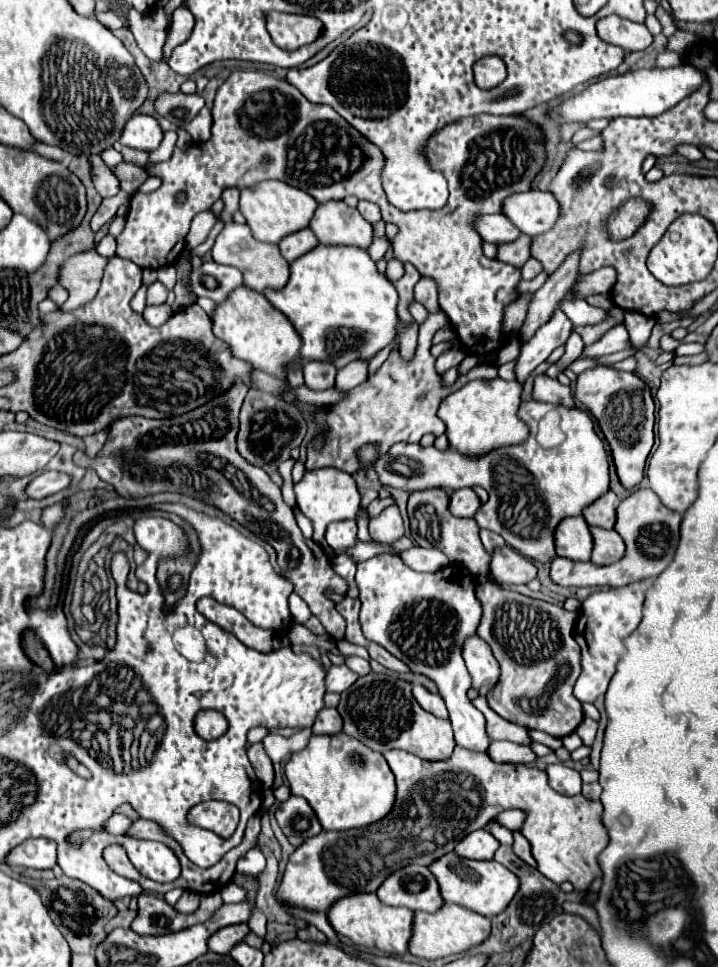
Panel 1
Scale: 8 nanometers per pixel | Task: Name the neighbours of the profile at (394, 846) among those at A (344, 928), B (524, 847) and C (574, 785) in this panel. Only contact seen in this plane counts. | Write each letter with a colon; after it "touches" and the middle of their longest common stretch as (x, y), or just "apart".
A: touches (349, 895)
B: touches (531, 846)
C: touches (555, 790)

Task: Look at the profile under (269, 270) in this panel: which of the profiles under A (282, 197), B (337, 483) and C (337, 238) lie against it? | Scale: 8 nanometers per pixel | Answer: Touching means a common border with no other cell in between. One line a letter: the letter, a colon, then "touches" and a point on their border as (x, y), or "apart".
A: touches (257, 238)
B: apart
C: apart

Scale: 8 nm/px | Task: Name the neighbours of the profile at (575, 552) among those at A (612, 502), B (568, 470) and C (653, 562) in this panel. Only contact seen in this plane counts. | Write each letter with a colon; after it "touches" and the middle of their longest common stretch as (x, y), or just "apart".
A: touches (586, 521)
B: touches (556, 529)
C: touches (573, 559)

